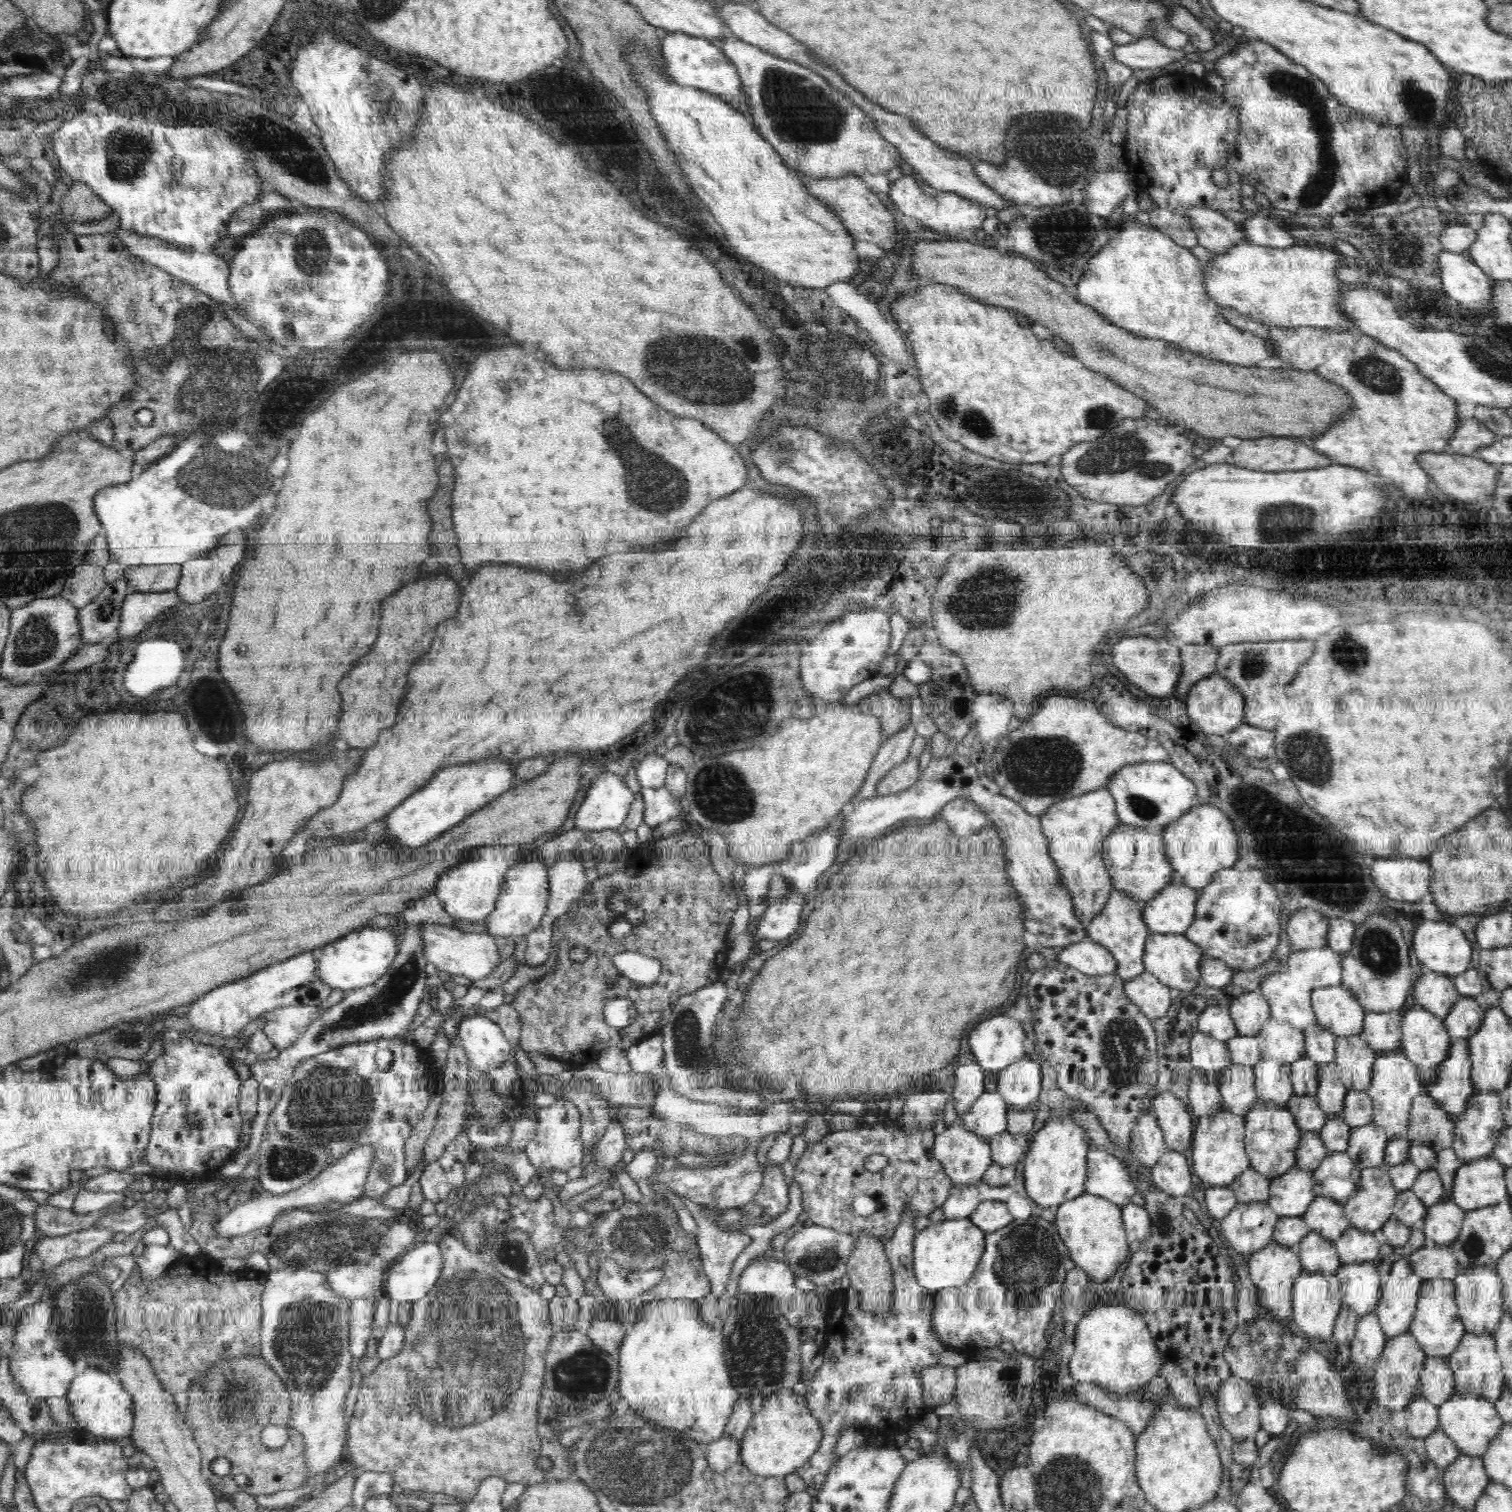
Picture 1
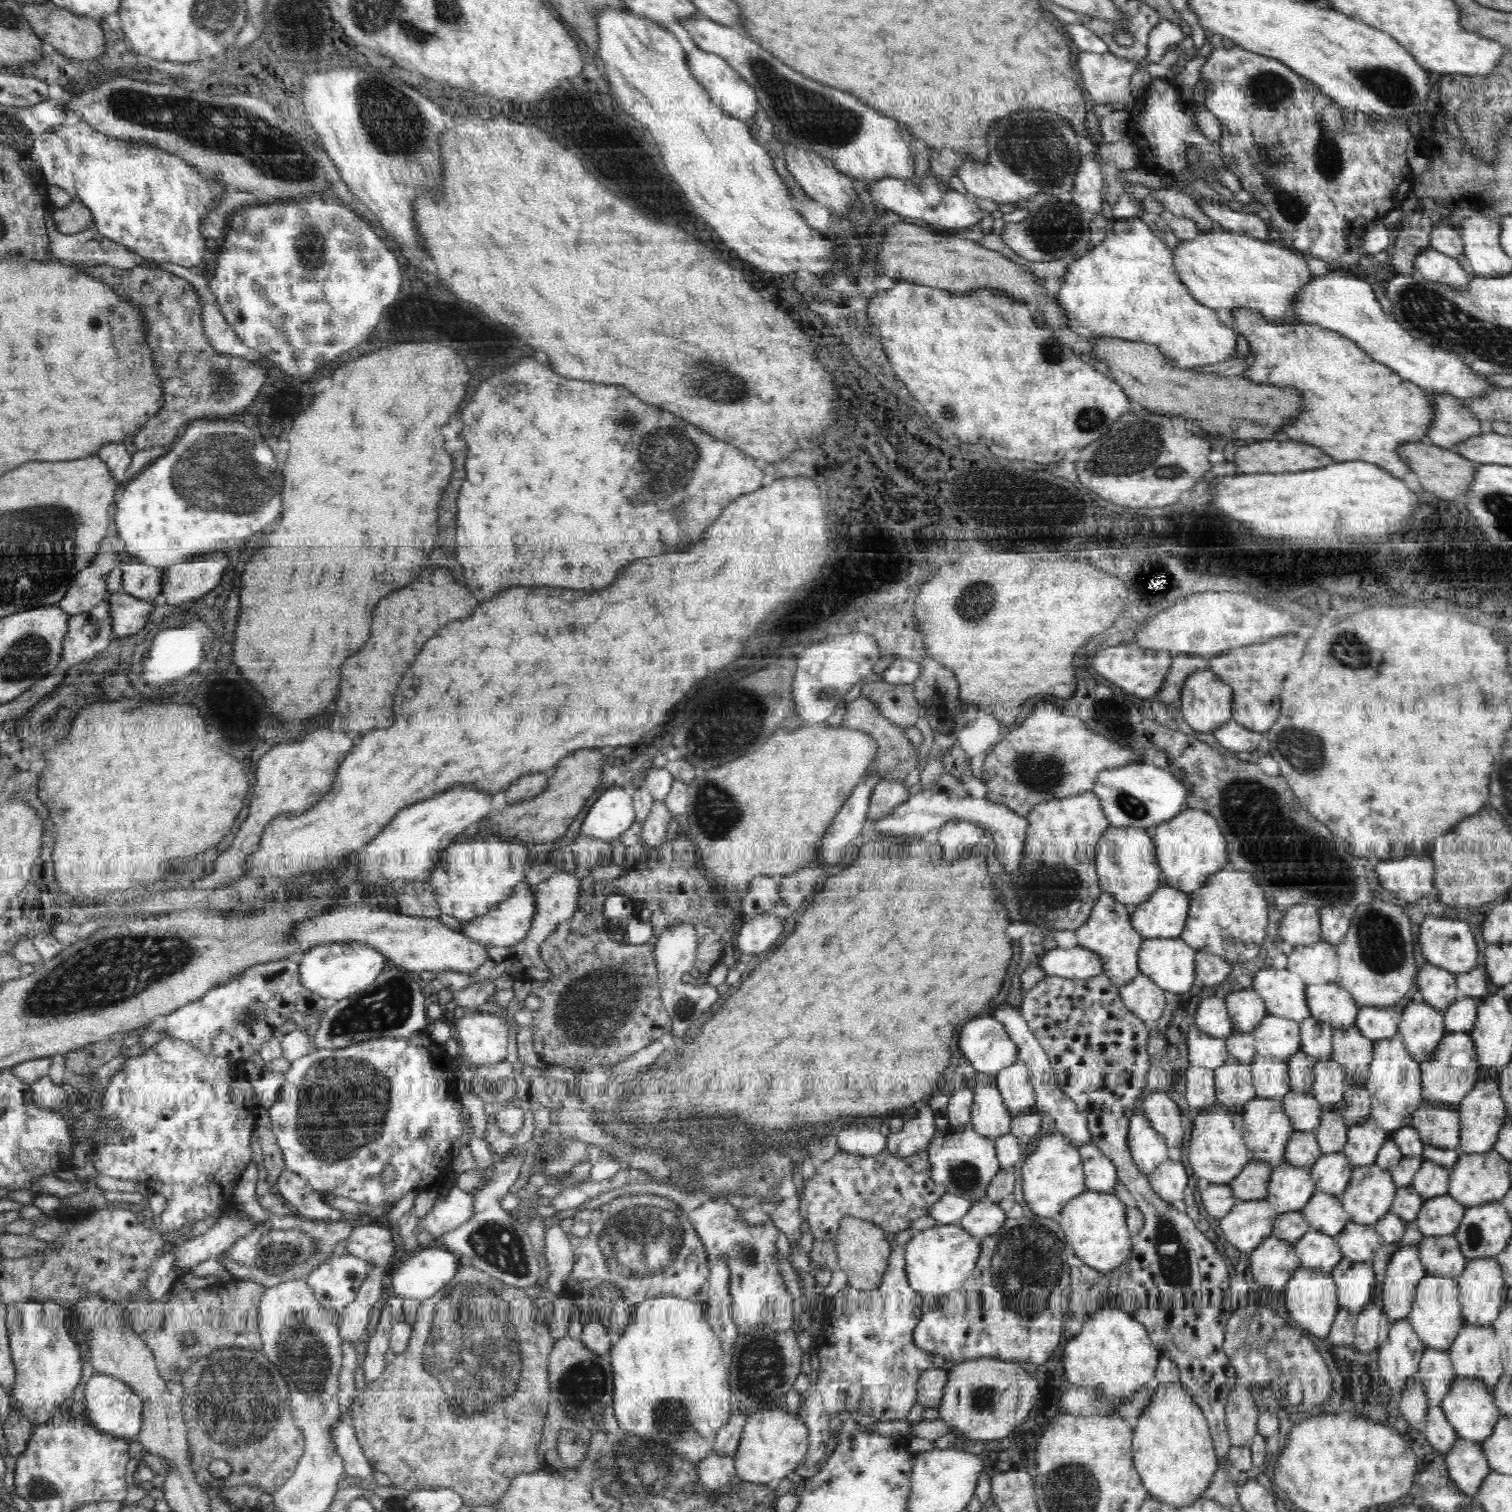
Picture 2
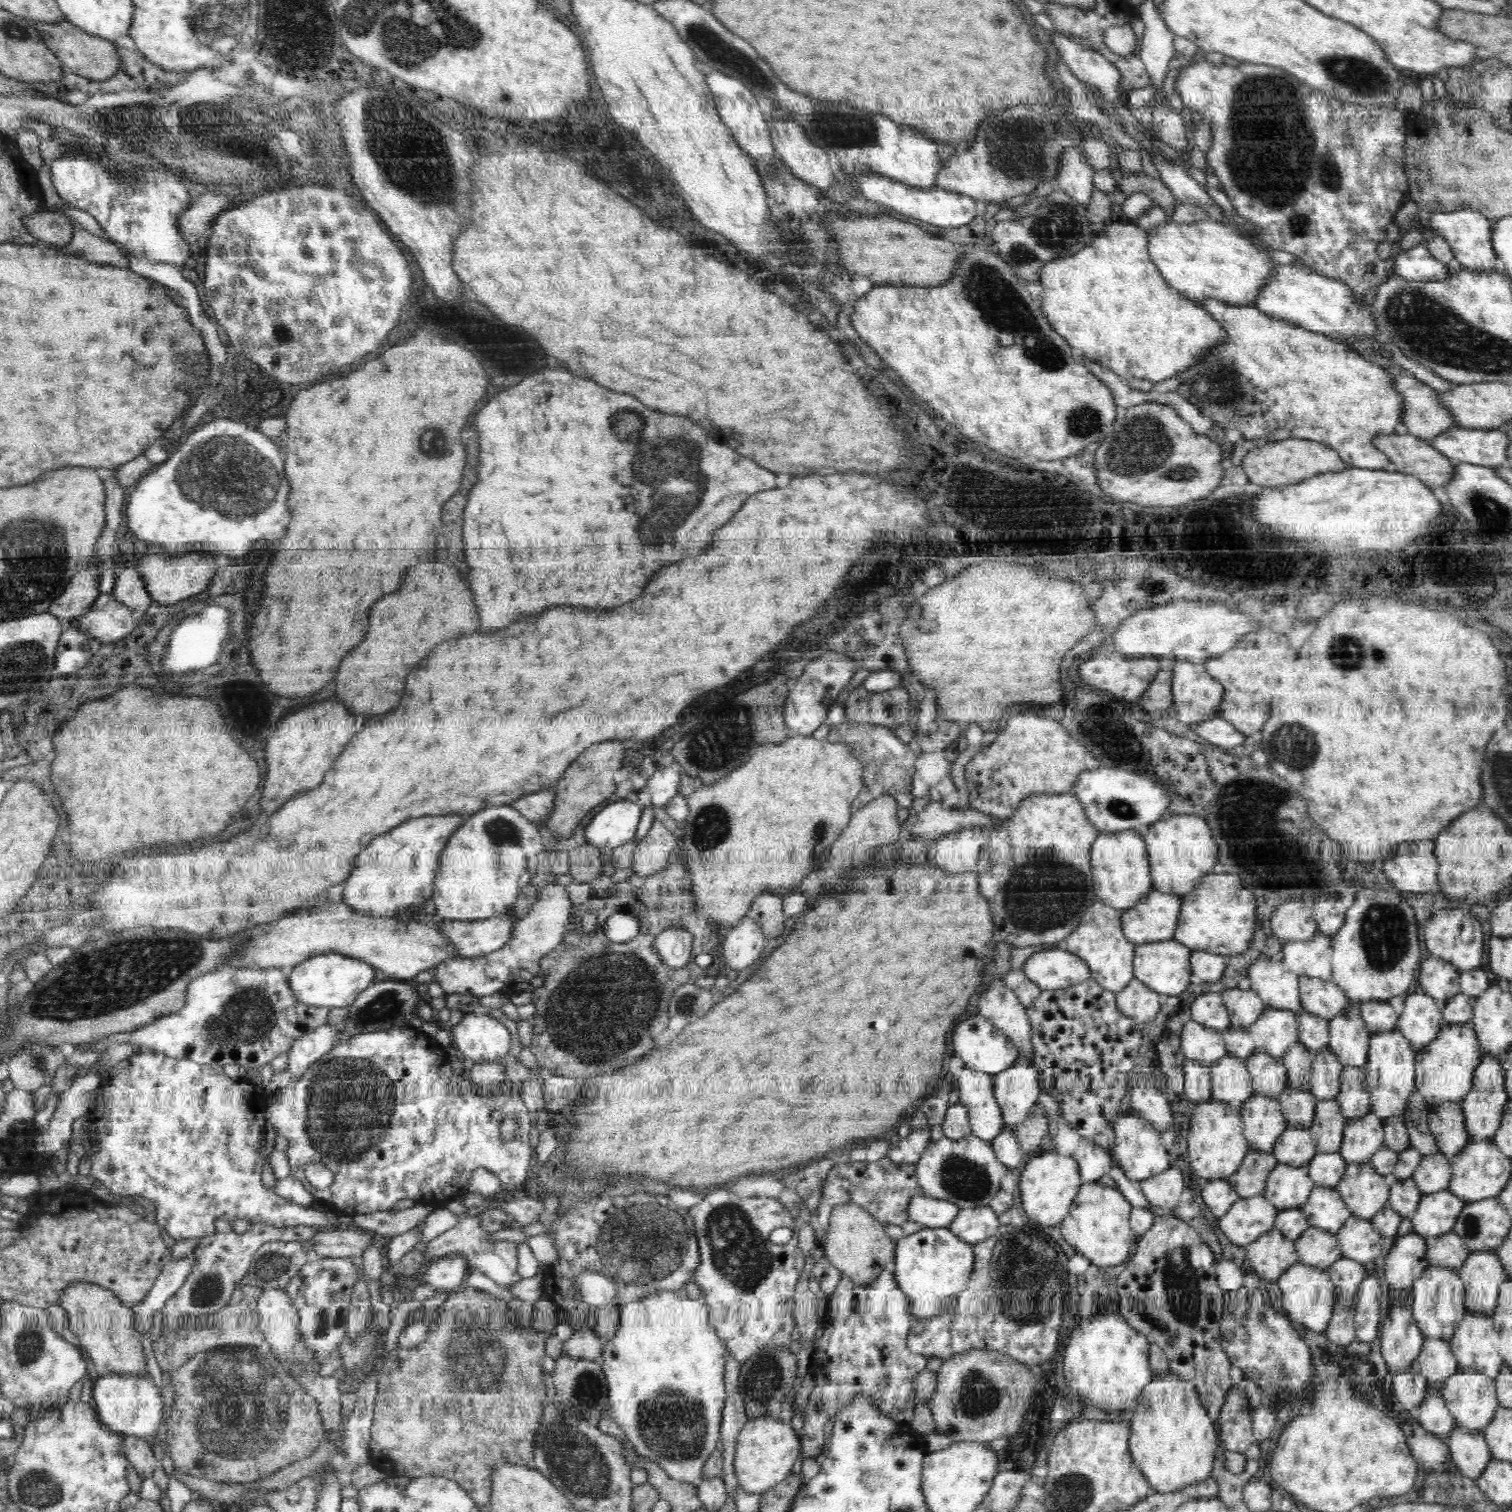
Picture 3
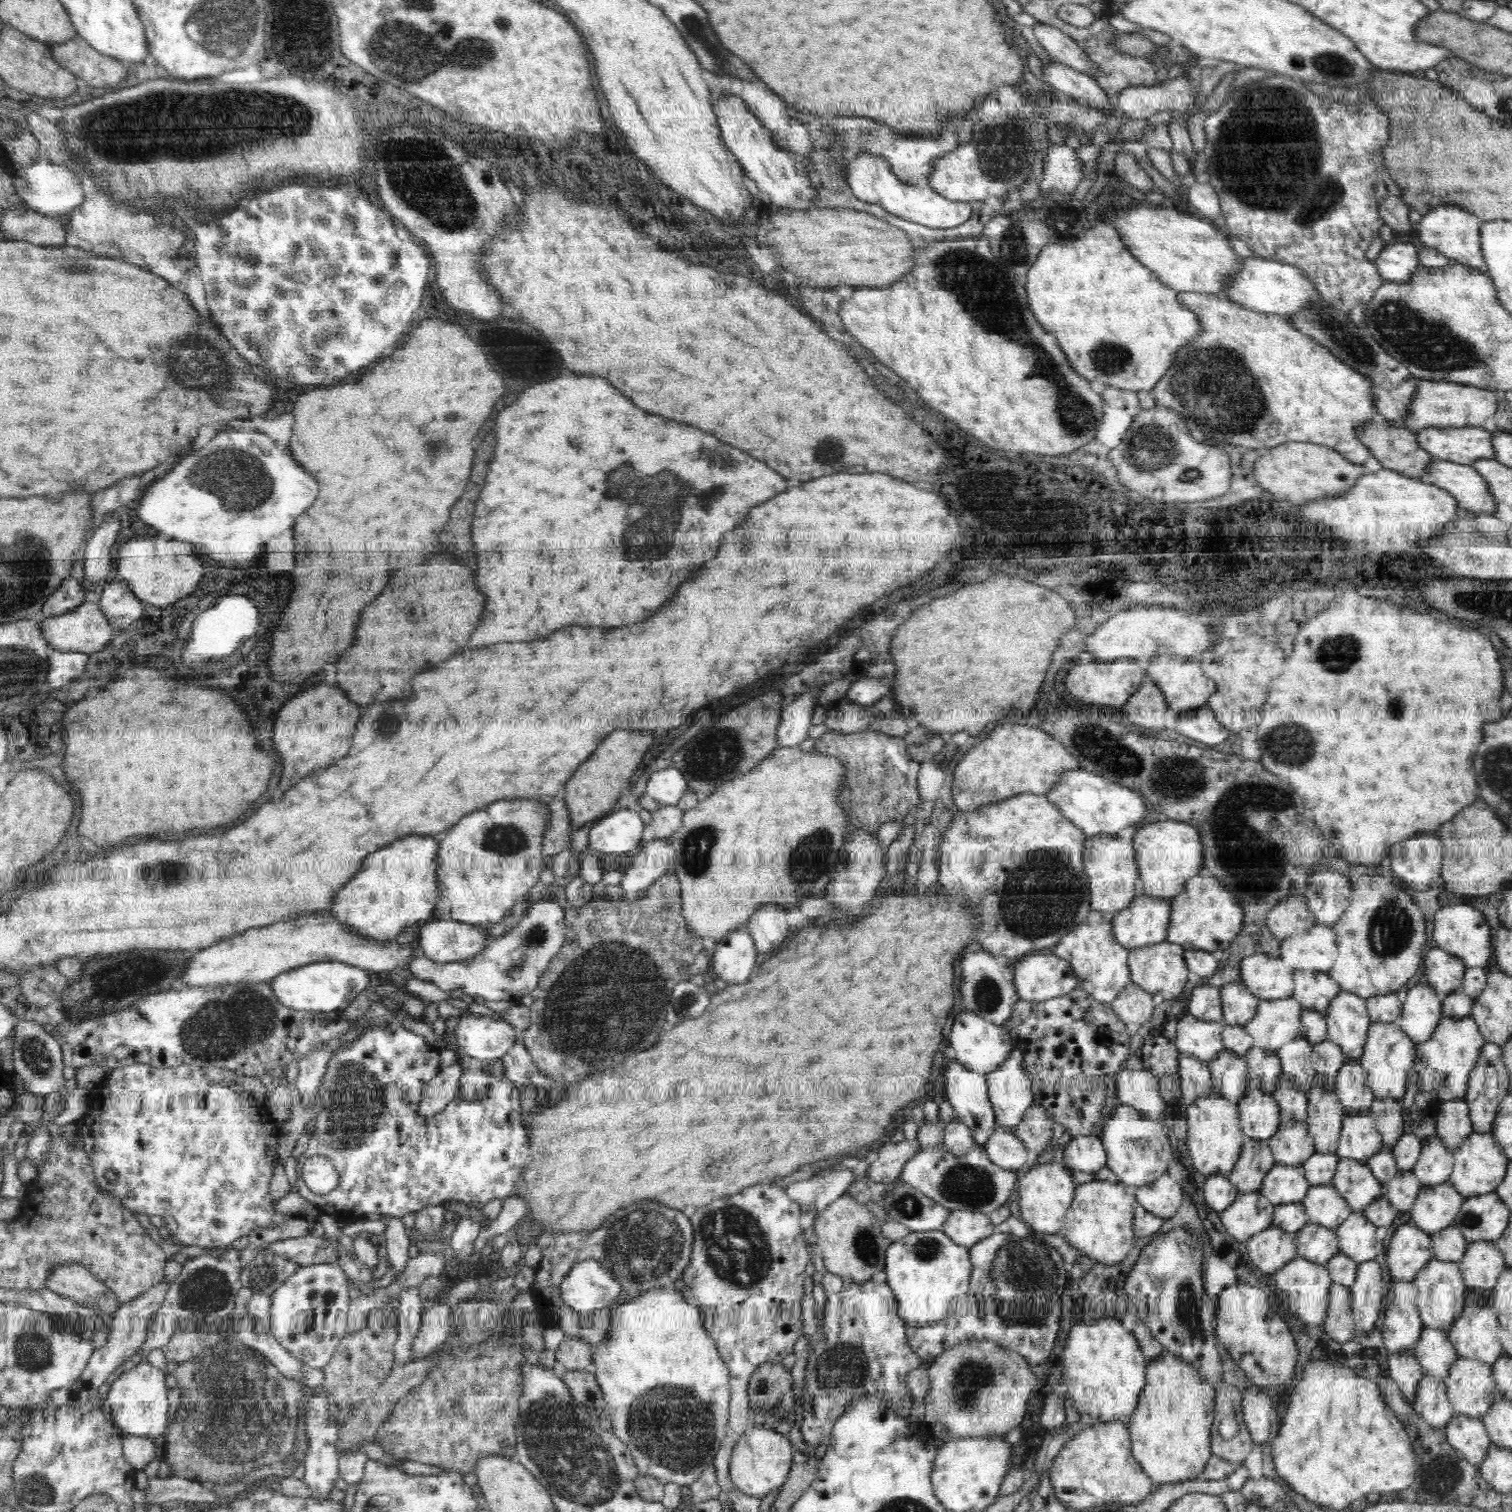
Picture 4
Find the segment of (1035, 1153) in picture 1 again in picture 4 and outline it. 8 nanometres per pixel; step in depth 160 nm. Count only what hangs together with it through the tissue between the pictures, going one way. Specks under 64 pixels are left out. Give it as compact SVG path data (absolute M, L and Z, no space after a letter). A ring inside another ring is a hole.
M1053 1162L1051 1165L1036 1164L1024 1175L1019 1184L1021 1220L1031 1226L1035 1235L1043 1238L1048 1236L1048 1238L1052 1239L1054 1234L1059 1234L1062 1231L1065 1214L1068 1212L1076 1192L1070 1168L1063 1162Z

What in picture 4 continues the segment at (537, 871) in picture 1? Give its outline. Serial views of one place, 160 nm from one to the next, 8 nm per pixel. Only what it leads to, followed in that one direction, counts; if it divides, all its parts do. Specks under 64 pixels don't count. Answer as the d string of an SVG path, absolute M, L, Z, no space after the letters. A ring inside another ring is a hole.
M434 919L419 933L421 956L432 962L456 962L477 955L488 946L487 929L452 919Z

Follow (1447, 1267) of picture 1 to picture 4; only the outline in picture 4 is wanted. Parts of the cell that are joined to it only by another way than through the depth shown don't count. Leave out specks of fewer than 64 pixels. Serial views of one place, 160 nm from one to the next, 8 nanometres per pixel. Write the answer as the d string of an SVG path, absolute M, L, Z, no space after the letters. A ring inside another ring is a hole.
M1455 1225L1443 1228L1440 1232L1429 1233L1433 1258L1444 1262L1460 1262L1469 1242Z

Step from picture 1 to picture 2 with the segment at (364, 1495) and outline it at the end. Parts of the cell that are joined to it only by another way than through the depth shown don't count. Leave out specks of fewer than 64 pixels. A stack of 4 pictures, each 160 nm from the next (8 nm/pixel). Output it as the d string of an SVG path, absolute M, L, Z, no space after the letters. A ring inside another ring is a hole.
M342 1416L333 1426L332 1437L333 1443L336 1444L336 1451L344 1461L346 1474L360 1478L361 1482L374 1482L372 1475L375 1470L369 1465L358 1443L352 1420Z

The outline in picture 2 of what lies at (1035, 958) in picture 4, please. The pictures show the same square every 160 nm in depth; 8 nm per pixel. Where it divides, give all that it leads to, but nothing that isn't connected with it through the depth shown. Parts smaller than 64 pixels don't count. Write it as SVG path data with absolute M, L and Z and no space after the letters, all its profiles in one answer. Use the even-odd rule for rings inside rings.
M1078 945L1071 948L1049 948L1042 955L1039 967L1047 976L1062 978L1089 979L1102 974L1101 957L1089 948Z

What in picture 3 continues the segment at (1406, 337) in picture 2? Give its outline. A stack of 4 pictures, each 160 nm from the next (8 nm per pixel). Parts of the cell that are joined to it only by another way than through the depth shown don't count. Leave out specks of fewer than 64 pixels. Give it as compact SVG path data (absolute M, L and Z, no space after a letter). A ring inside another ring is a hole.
M1282 265L1274 272L1273 278L1266 283L1264 290L1257 296L1254 306L1280 320L1300 325L1312 332L1319 332L1326 336L1334 335L1335 340L1348 339L1350 342L1364 342L1354 340L1354 336L1378 336L1373 316L1366 308L1356 302L1358 296L1353 296L1352 288L1342 280L1336 280L1311 271L1304 266Z

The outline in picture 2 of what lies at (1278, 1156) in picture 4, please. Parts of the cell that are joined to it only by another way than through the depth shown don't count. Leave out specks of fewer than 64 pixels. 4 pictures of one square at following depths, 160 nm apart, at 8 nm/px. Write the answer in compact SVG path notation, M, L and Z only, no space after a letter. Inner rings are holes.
M1295 1130L1286 1143L1285 1161L1296 1167L1310 1168L1322 1153L1315 1132Z

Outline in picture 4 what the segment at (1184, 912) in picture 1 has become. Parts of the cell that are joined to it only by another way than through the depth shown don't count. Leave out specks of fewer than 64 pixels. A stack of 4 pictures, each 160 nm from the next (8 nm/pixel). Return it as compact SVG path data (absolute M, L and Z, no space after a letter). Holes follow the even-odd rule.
M1139 894L1130 906L1111 916L1118 944L1130 950L1166 941L1170 903L1166 898Z

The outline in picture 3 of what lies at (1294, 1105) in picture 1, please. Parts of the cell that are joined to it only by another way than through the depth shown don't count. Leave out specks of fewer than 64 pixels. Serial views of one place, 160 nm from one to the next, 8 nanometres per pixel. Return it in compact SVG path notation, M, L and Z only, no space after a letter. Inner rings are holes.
M1284 1089L1277 1097L1290 1128L1310 1129L1316 1116L1317 1098L1311 1091Z

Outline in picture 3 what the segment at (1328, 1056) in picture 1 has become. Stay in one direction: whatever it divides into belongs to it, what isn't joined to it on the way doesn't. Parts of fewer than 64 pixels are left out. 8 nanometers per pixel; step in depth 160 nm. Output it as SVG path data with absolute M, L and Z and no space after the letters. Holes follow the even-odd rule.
M1304 1011L1297 1015L1299 1042L1310 1051L1317 1053L1329 1044L1329 1021L1314 1013Z

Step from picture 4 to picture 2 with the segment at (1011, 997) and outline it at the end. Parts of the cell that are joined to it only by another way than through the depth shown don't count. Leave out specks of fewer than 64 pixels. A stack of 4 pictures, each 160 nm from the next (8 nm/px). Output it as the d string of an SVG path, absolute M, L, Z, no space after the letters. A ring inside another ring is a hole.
M1004 1003L994 1010L993 1017L1005 1025L1010 1039L1018 1046L1017 1060L1026 1064L1026 1067L1030 1070L1037 1100L1036 1105L1041 1115L1048 1115L1051 1119L1054 1119L1057 1132L1064 1133L1065 1136L1068 1136L1074 1145L1079 1147L1086 1143L1092 1143L1086 1115L1080 1113L1080 1110L1072 1102L1072 1099L1058 1087L1056 1074L1054 1074L1054 1070L1050 1067L1049 1057L1046 1055L1044 1048L1042 1048L1033 1036L1033 1032L1029 1029L1028 1023L1021 1013L1021 1009L1016 1009L1016 1007Z

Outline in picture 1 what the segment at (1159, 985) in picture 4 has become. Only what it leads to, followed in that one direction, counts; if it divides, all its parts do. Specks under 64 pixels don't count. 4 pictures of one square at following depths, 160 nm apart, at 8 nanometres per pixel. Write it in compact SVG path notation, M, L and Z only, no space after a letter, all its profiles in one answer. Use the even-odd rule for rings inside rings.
M1150 934L1146 939L1143 963L1145 970L1151 972L1162 984L1170 988L1190 992L1201 978L1201 958L1203 950L1181 934Z

